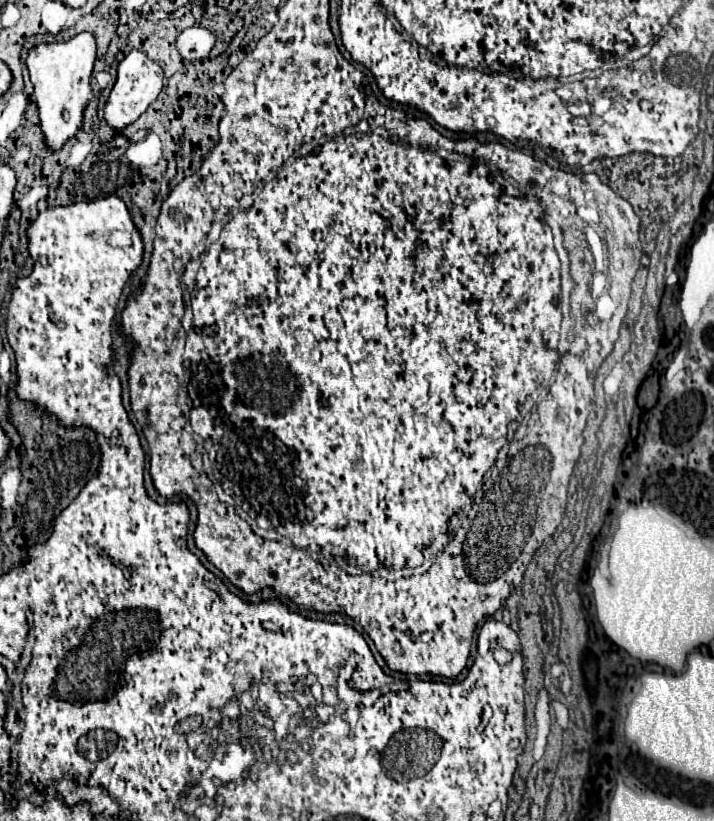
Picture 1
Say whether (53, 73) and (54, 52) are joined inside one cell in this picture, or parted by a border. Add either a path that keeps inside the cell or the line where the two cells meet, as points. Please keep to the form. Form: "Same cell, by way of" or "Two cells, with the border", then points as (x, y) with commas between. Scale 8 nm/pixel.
Same cell, by way of (53, 63)

